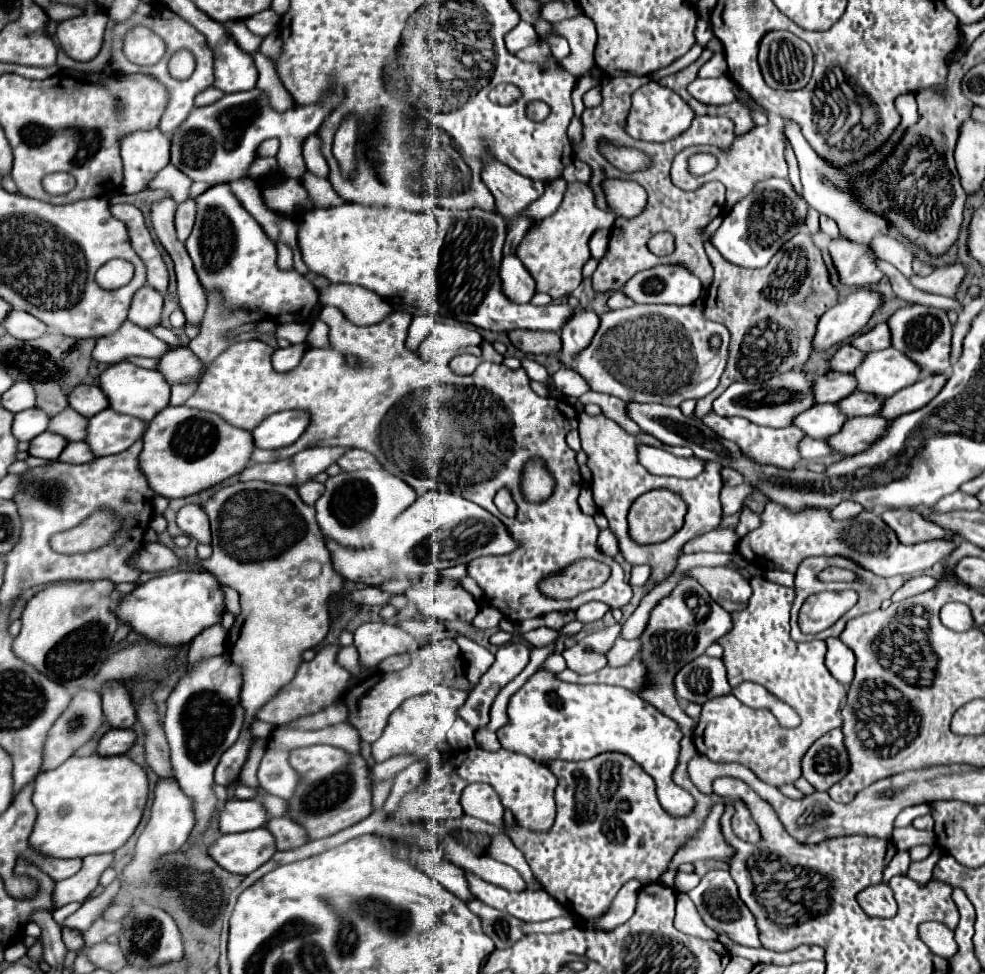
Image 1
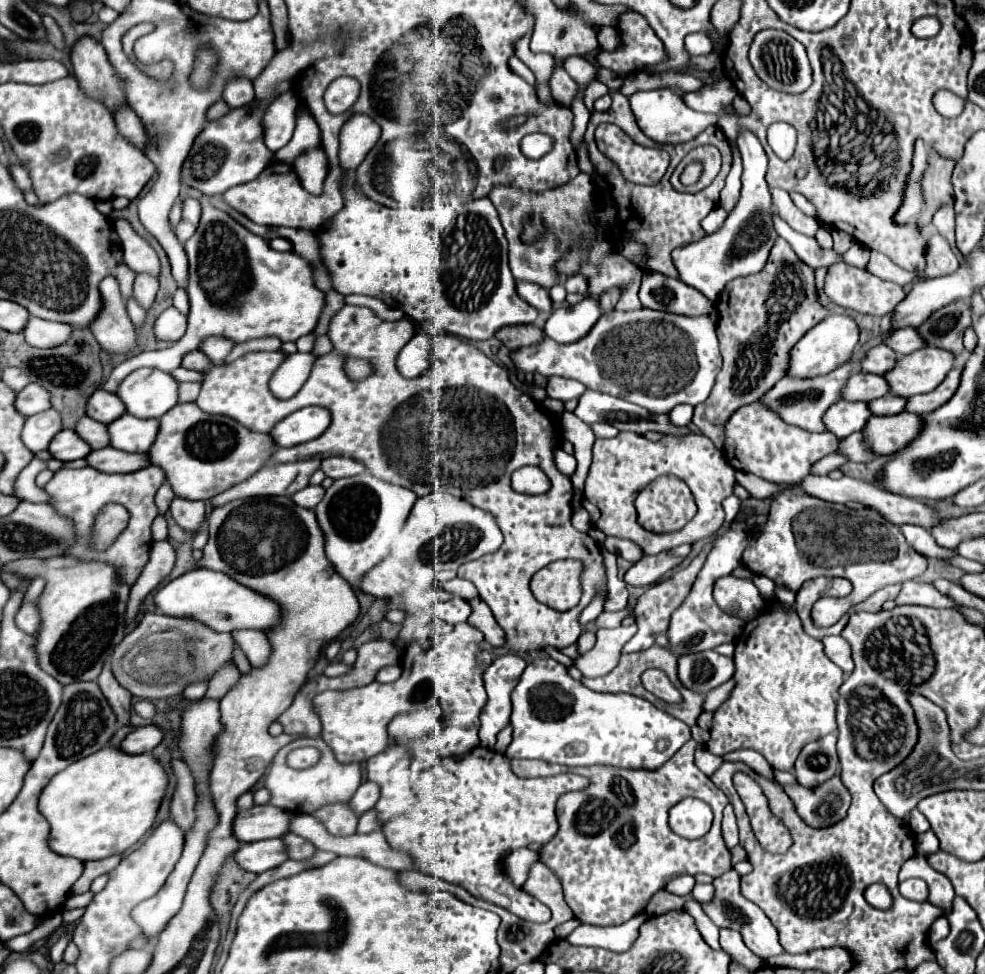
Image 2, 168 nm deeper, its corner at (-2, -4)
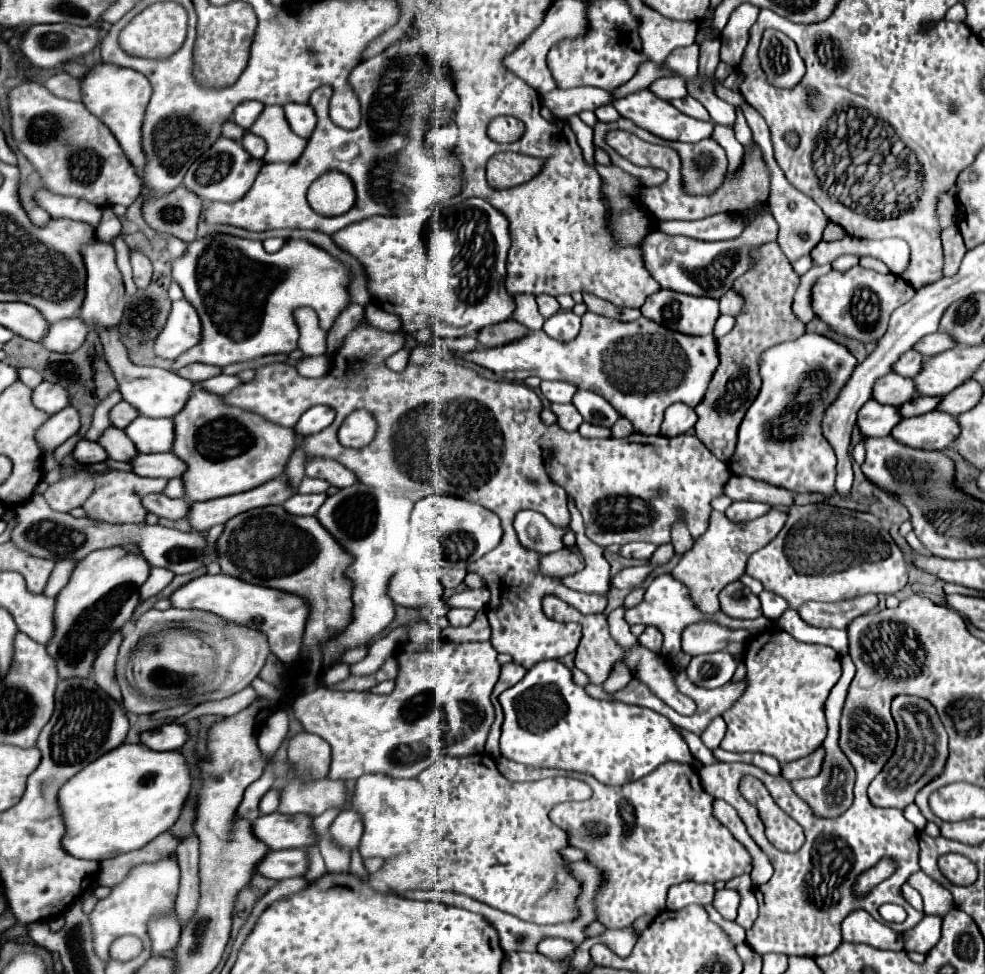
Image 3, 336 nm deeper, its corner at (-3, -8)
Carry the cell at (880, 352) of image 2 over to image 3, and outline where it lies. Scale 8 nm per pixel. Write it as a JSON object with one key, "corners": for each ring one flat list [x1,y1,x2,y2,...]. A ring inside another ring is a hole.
{"corners":[[910,350,910,352,906,352,906,354,898,360,898,366,894,366,894,372,912,378,912,376,916,376,916,374,922,370,924,360,926,360,924,354,920,354,918,350]]}

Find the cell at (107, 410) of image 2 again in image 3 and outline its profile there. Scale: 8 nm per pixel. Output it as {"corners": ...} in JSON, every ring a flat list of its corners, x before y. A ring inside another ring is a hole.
{"corners":[[118,402,114,408,112,408,112,412,110,412,110,420,112,420,112,424,116,426,116,428,126,428,134,418,138,416,138,410,132,406,132,404,128,404,128,402]]}

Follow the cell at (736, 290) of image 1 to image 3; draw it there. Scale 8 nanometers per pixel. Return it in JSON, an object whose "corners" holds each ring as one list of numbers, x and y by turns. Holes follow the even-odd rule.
{"corners":[[768,242,752,250,750,260,752,262,748,272,742,274,738,282,734,282,734,288,746,298,744,314,736,318,736,326,732,328,732,332,718,340,720,366,712,376,704,400,696,406,696,436,722,462,728,462,732,458,738,438,738,426,758,394,758,386,762,382,758,378,760,354,774,344,796,340,804,334,804,324,796,320,790,308,800,276,792,270,790,262,786,262,786,256,782,254,780,246,776,242]]}

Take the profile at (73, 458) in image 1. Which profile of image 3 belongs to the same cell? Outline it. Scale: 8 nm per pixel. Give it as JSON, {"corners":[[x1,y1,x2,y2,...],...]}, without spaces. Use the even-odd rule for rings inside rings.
{"corners":[[172,452,168,454,140,454,132,460,134,474,148,478,180,478,186,472,186,464]]}

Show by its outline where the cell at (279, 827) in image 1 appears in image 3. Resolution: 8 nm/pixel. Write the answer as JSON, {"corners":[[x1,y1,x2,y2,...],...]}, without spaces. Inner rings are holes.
{"corners":[[310,846,310,848,306,848,306,852,308,852,308,858,310,858,310,866,308,866,308,872,306,872,304,878,308,882,314,882,314,880,318,880,326,874,326,866,324,866,324,860,320,856,318,846]]}

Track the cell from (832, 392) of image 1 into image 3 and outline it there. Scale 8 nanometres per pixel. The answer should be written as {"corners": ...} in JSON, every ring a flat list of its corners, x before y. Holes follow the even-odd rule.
{"corners":[[888,374,874,384,874,400,880,404,900,406,916,396,916,384,912,378,904,378,900,374]]}

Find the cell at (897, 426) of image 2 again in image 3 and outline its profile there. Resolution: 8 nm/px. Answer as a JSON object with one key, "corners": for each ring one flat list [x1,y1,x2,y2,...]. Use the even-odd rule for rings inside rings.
{"corners":[[934,410,918,418,904,418,894,430,892,436,902,440,902,444,922,448,922,450,944,450,960,434,960,426,954,416]]}

